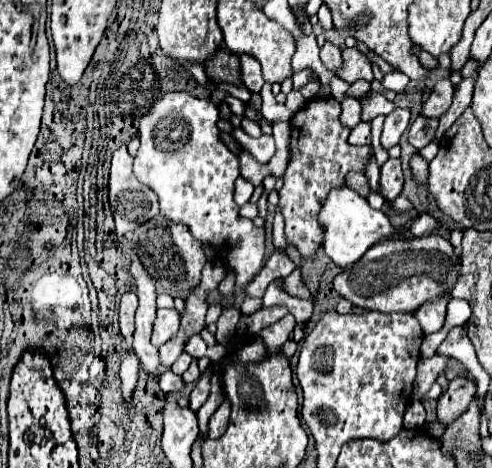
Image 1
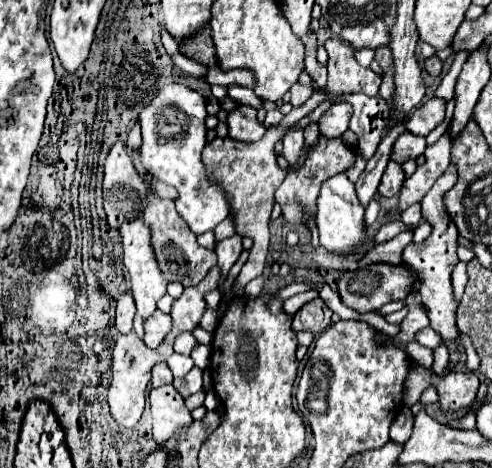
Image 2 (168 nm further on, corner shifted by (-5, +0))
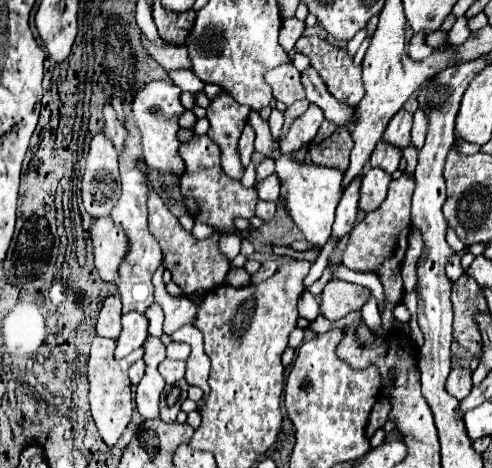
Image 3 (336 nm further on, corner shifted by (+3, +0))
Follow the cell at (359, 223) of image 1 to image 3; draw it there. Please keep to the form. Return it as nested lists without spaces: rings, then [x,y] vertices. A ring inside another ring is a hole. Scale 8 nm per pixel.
[[[280,155],[276,159],[276,177],[280,181],[280,199],[284,201],[288,217],[294,221],[294,225],[304,233],[304,237],[310,243],[324,245],[328,241],[328,235],[332,231],[334,211],[342,195],[342,173],[336,169],[320,167],[308,161],[294,161],[292,155]]]

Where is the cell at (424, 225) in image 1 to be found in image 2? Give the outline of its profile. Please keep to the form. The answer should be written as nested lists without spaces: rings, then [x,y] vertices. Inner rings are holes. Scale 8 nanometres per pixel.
[[[403,231],[393,239],[371,248],[363,257],[359,268],[372,263],[386,262],[393,265],[402,262],[403,248],[413,240],[413,231]]]

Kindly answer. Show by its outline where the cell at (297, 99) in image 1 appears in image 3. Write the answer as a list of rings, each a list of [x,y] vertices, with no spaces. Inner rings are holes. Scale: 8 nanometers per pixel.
[[[284,65],[284,67],[274,67],[266,75],[266,83],[270,83],[272,93],[278,101],[284,105],[292,105],[298,99],[304,99],[304,87],[300,83],[300,71],[294,65]]]

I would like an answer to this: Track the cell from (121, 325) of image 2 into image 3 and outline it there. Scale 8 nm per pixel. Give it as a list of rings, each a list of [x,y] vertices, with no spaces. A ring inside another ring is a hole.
[[[108,297],[104,301],[96,321],[96,333],[100,337],[116,339],[120,335],[120,309],[122,309],[122,303],[118,297]]]

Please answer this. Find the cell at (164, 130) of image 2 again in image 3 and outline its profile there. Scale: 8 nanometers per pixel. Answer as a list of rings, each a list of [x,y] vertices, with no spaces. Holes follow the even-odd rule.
[[[150,81],[144,89],[140,89],[132,103],[134,121],[142,133],[142,149],[144,149],[144,161],[148,167],[156,169],[160,175],[174,175],[176,179],[184,173],[184,161],[178,155],[180,141],[176,139],[176,133],[180,129],[178,117],[186,111],[180,105],[180,89],[172,85],[170,81]],[[170,137],[170,141],[168,141]]]

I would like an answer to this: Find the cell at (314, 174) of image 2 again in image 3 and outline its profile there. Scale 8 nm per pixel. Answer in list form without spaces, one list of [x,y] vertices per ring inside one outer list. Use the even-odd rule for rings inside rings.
[[[258,201],[256,205],[256,217],[260,217],[262,221],[270,221],[274,217],[274,211],[276,211],[276,205],[268,201]]]

